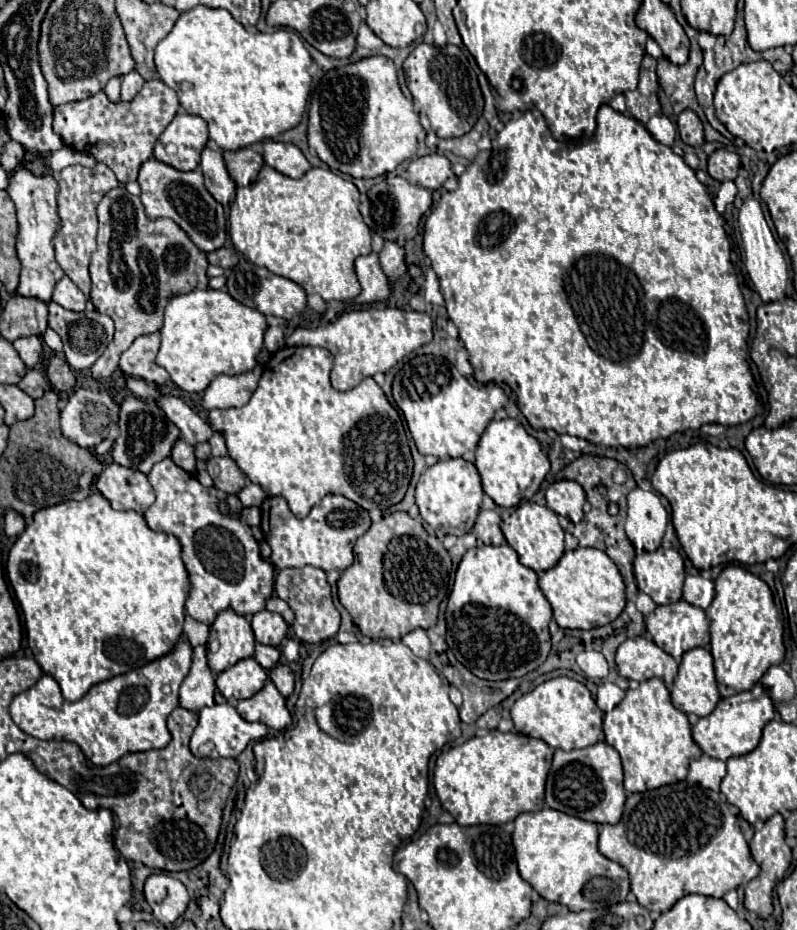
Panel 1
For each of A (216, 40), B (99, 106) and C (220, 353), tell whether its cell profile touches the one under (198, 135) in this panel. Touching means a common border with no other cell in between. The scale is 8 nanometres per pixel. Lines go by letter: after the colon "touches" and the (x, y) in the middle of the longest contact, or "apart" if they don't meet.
A: touches (199, 117)
B: touches (163, 130)
C: apart

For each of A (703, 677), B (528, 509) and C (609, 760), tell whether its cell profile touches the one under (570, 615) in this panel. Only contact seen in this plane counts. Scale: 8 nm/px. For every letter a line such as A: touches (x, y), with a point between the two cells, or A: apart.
A: apart
B: touches (555, 564)
C: apart

